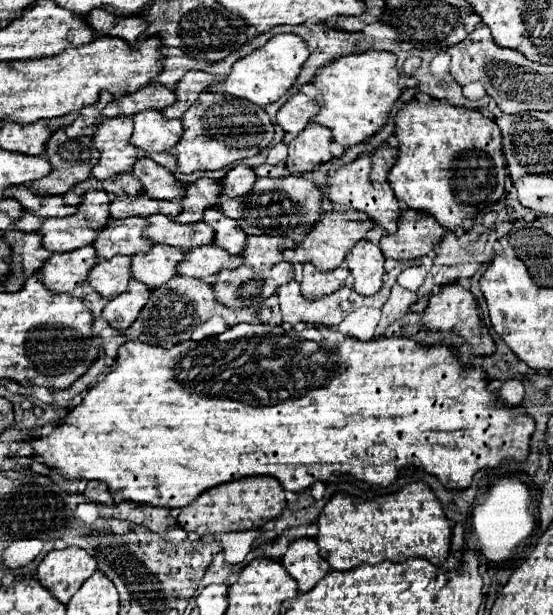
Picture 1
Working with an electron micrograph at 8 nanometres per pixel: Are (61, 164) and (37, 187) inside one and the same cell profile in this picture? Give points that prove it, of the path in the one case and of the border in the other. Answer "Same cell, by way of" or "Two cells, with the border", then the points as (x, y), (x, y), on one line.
Same cell, by way of (45, 185)

